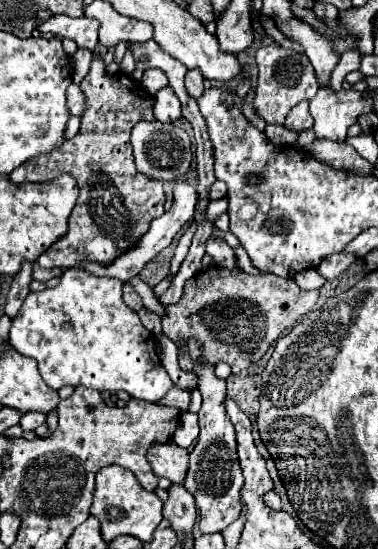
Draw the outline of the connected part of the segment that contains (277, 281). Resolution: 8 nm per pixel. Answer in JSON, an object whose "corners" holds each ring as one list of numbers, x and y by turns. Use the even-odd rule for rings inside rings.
{"corners":[[212,264,184,284,184,294,176,304,164,306,162,332,178,346,178,362,184,372,192,372,198,364,216,366,218,362,226,362,232,374,240,374,260,360,298,318,308,314,316,300,318,290,304,292,290,278,274,274,250,276,240,268,230,270],[190,338,202,346,202,356,198,360,188,352]]}

